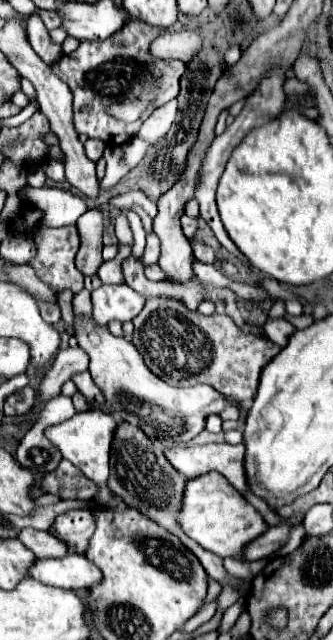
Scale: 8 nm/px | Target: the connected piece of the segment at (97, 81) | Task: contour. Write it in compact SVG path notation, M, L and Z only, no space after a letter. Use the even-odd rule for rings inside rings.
M128 21L120 31L116 31L112 37L104 41L80 41L80 47L72 51L70 55L62 55L60 61L50 65L50 71L54 75L60 75L64 83L74 93L74 129L76 133L84 133L90 139L100 139L106 145L124 145L128 143L140 129L144 119L138 119L136 123L122 123L112 119L106 113L106 107L116 99L132 99L138 95L140 83L160 79L162 81L162 95L154 101L156 107L172 101L178 95L180 89L180 77L186 71L184 61L160 61L152 59L148 55L148 47L162 31L156 27L150 27L142 21ZM84 105L90 109L84 111Z

